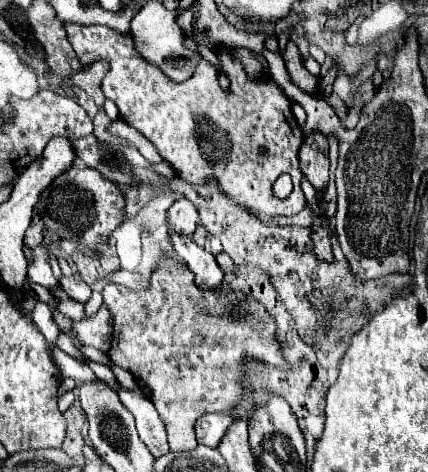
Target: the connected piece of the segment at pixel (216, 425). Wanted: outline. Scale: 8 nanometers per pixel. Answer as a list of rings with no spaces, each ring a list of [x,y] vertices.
[[[204,413],[196,421],[196,441],[206,447],[218,447],[232,421],[234,417],[228,413]]]

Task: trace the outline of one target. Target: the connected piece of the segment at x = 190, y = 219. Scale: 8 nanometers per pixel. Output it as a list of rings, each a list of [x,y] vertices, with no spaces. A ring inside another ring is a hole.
[[[180,197],[166,213],[166,223],[168,223],[168,233],[172,231],[184,231],[184,235],[192,235],[196,229],[198,213],[192,201]]]

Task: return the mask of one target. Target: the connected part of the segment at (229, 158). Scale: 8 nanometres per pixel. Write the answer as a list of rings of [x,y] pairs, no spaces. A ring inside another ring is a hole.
[[[66,23],[66,33],[80,63],[94,63],[100,59],[106,59],[110,63],[110,71],[102,81],[104,95],[118,105],[120,117],[130,127],[138,129],[146,139],[154,143],[162,159],[176,171],[180,179],[192,185],[206,185],[208,179],[214,179],[220,185],[222,193],[232,203],[240,205],[242,209],[246,209],[256,217],[276,217],[276,215],[290,217],[290,215],[298,215],[306,207],[306,197],[300,185],[302,173],[298,167],[300,163],[298,151],[300,151],[300,143],[304,141],[304,133],[292,115],[288,97],[282,93],[282,89],[274,81],[268,81],[268,83],[248,81],[242,65],[230,53],[224,53],[224,49],[216,49],[222,71],[230,79],[230,93],[224,93],[220,89],[218,73],[206,59],[200,61],[192,79],[184,83],[172,83],[158,67],[146,63],[136,53],[130,35],[120,35],[114,29],[102,27],[102,25],[86,27],[76,23]],[[282,173],[288,173],[294,181],[294,191],[286,199],[278,199],[272,191],[274,181]]]

